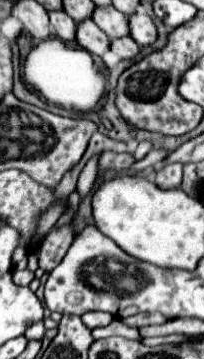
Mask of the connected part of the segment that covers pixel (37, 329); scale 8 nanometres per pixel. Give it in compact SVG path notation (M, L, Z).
M39 320L39 322L31 324L31 326L25 330L23 336L25 336L27 340L41 340L43 334L45 334L45 326L43 326L43 320Z

